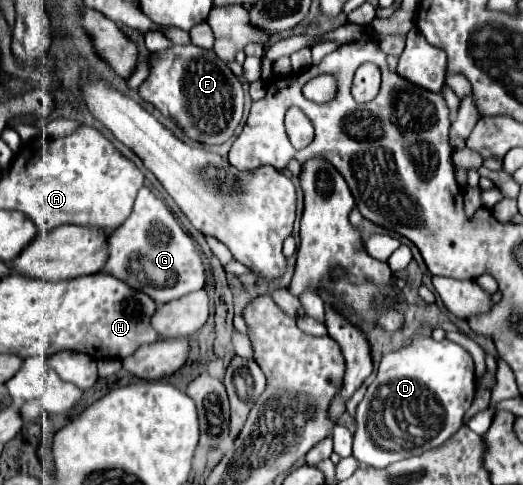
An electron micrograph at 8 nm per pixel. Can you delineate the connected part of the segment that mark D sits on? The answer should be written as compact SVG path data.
M420 333L410 345L382 357L378 375L368 387L364 399L356 407L354 457L370 467L388 467L400 459L422 455L446 443L464 423L464 413L470 409L476 391L472 357L456 343L442 339L434 341L428 333Z

